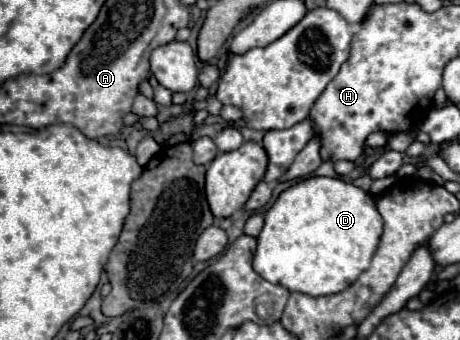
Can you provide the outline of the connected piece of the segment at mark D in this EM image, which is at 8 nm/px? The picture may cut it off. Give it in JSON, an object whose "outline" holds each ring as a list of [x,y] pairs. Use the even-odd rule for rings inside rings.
{"outline":[[[308,177],[282,191],[264,213],[254,271],[274,285],[310,297],[340,293],[368,269],[380,235],[382,217],[366,191],[338,177]]]}

